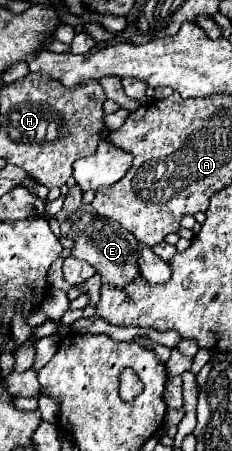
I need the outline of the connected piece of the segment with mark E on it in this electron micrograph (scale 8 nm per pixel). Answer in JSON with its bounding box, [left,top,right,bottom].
[55,185,139,287]

